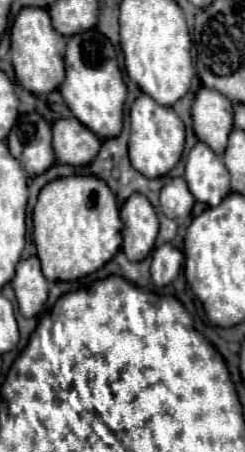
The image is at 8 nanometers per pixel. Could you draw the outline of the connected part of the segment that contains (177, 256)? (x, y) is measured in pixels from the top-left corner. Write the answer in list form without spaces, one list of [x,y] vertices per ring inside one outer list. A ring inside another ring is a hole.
[[[163,244],[153,252],[151,264],[151,278],[155,286],[167,286],[171,280],[177,278],[183,264],[183,252],[173,244]]]

